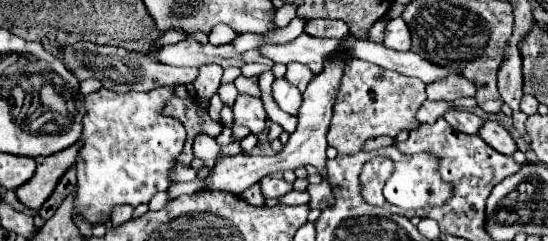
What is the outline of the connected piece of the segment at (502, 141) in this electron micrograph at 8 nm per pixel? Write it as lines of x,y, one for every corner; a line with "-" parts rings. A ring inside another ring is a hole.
484,122
482,130
478,132
478,136
488,142
488,146
492,146
496,152
512,156
518,148
516,142
512,140
512,136
508,134
506,128
502,128
498,122

